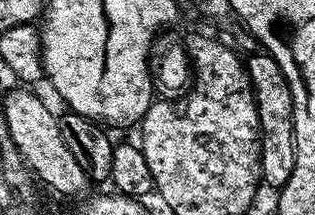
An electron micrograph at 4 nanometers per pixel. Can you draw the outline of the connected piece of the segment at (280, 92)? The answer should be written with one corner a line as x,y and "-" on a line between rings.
265,51
252,52
250,56
246,58
245,64
247,67
247,74
249,75
249,79
251,80
251,90
253,91
253,95
255,96
255,102
257,103
257,115
259,116
259,176
261,178
262,184
266,186
266,188
268,185
268,187
271,188
272,191
278,191
282,189
285,183
289,183
289,175
293,175
293,167
295,166
295,116
293,115
293,95
291,94
289,83
285,79
285,75
281,71
281,67

